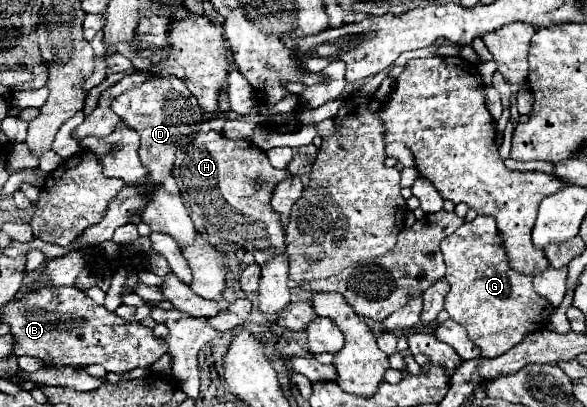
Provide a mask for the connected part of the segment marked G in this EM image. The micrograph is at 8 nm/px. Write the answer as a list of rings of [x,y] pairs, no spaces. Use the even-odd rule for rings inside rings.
[[[478,216],[474,222],[462,224],[454,234],[442,240],[440,250],[450,284],[444,308],[454,322],[466,328],[468,338],[482,356],[496,358],[522,342],[526,334],[546,328],[554,306],[534,292],[530,274],[518,274],[510,268],[494,218]]]

